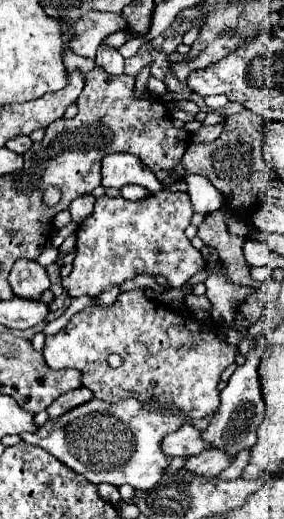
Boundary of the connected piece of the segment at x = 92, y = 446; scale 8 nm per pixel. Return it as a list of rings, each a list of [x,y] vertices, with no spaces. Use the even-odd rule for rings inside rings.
[[[91,399],[59,419],[49,419],[37,433],[21,433],[21,439],[29,445],[37,445],[57,457],[63,465],[81,473],[87,481],[131,485],[133,489],[147,491],[161,479],[163,469],[169,465],[169,457],[161,451],[161,439],[183,425],[187,417],[175,417],[165,413],[163,407],[153,403],[149,409],[137,399],[125,399],[119,403],[105,403]]]

